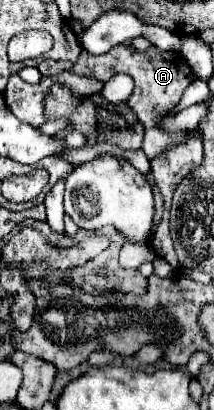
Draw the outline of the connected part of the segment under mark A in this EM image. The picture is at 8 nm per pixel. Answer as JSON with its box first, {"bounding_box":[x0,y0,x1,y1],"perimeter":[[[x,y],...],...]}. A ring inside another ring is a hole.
{"bounding_box":[38,45,196,159],"perimeter":[[[116,45],[114,49],[110,49],[104,55],[90,55],[86,51],[80,53],[76,63],[66,63],[66,61],[52,61],[52,59],[44,59],[38,65],[38,71],[42,73],[42,77],[54,77],[60,71],[74,71],[80,77],[92,77],[98,79],[102,83],[108,81],[110,75],[116,73],[126,73],[134,79],[134,91],[128,99],[128,107],[138,115],[138,121],[146,127],[146,135],[144,135],[144,143],[142,143],[142,151],[146,153],[148,159],[152,159],[154,155],[158,155],[160,151],[164,151],[168,145],[172,143],[180,143],[186,135],[186,131],[180,131],[176,135],[166,135],[160,129],[156,129],[156,123],[166,115],[166,111],[170,107],[174,107],[180,101],[182,91],[188,87],[190,81],[194,81],[196,77],[192,75],[186,59],[182,59],[180,53],[174,51],[160,51],[158,47],[150,47],[148,51],[140,53],[128,45]]]}

